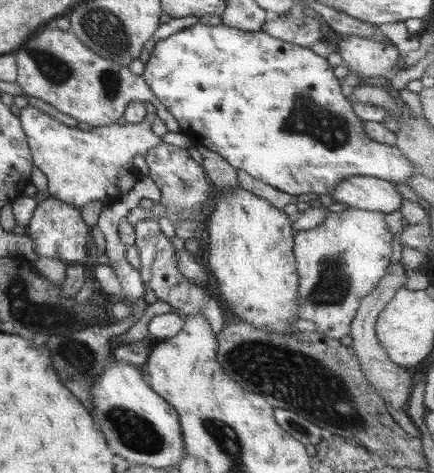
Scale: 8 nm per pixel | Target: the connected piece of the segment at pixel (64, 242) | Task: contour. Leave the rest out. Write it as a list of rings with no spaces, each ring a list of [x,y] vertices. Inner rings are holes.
[[[49,196],[45,201],[37,204],[26,232],[26,236],[34,241],[34,250],[37,254],[59,258],[67,265],[87,261],[88,254],[85,245],[90,236],[87,223],[81,218],[80,208]]]

